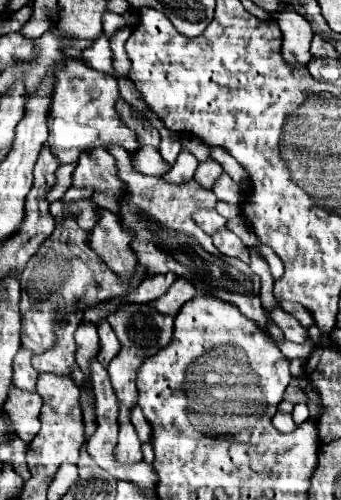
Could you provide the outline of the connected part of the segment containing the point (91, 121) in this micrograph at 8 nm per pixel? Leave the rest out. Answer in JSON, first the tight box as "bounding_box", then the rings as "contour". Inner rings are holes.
{"bounding_box":[48,59,142,163],"contour":[[[68,59],[64,75],[60,75],[60,83],[56,83],[56,99],[52,99],[52,119],[48,119],[48,141],[52,143],[52,151],[60,155],[60,163],[74,163],[78,161],[80,153],[96,147],[108,149],[110,145],[120,145],[130,155],[134,155],[142,147],[136,139],[136,133],[122,123],[114,109],[118,97],[120,91],[114,77],[94,71],[82,63],[72,63],[72,59]]]}

